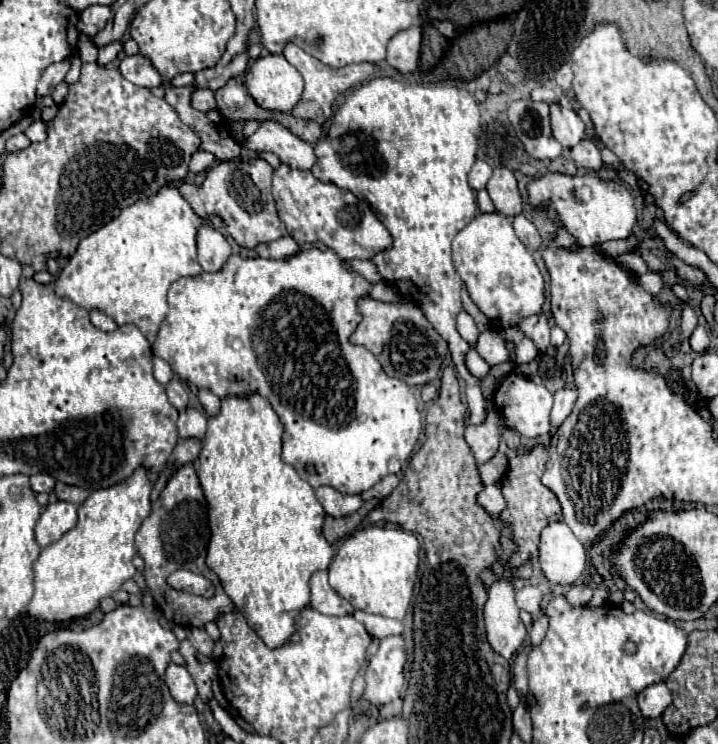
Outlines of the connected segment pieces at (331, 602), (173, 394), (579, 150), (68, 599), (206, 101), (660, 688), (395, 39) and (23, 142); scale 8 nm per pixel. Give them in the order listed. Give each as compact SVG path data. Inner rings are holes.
M317 571L309 579L311 587L311 607L323 615L351 615L355 609L341 599L327 583L327 571Z
M171 379L171 381L165 385L165 389L167 389L169 403L171 403L175 409L185 411L187 405L189 405L189 397L187 397L187 391L185 391L185 387L181 385L181 381L179 381L179 379Z
M583 139L583 141L579 141L577 145L569 147L569 149L567 149L567 155L569 155L577 165L583 165L583 167L587 167L587 169L599 169L599 167L603 165L599 149L597 149L595 143L589 141L589 139Z
M139 467L129 475L125 481L115 483L107 489L97 489L93 491L83 505L79 505L79 523L67 531L59 541L47 545L39 559L33 563L33 573L35 573L35 595L29 603L29 615L43 619L43 621L69 621L75 617L85 617L93 609L99 607L99 601L103 597L113 595L127 579L135 575L133 567L133 557L135 557L135 533L141 527L141 523L149 517L151 513L151 479L149 471L145 467Z
M195 87L195 89L193 89L191 105L193 105L197 111L217 109L217 103L215 103L215 97L213 97L213 91L211 91L211 89L205 89L205 87Z
M665 681L653 683L639 693L639 707L645 717L659 717L671 705L671 689Z
M413 25L391 37L387 45L387 63L401 73L417 69L421 48L421 27Z
M19 133L19 135L13 135L13 137L9 137L9 139L7 139L7 151L11 153L11 151L25 149L29 143L31 143L31 141L29 141L29 139L27 139L23 133Z

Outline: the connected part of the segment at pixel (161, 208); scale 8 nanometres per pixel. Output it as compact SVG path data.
M175 185L161 187L153 197L125 207L119 217L105 223L95 233L87 235L73 257L69 257L63 267L63 275L55 279L57 295L69 297L79 307L87 311L101 311L111 317L117 325L137 325L139 331L147 337L149 343L155 343L161 321L165 319L167 307L167 289L181 277L201 275L201 265L197 263L197 231L203 225L203 219L193 211L187 199L179 193Z

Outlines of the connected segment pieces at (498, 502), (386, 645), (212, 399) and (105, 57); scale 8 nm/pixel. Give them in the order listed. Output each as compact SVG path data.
M499 485L483 487L483 491L479 493L479 505L483 505L491 515L497 517L507 507L507 501L501 493L501 487Z
M389 635L381 639L377 655L371 659L367 669L367 687L363 697L371 699L371 703L385 705L401 695L405 687L405 667L407 649L405 639L401 635Z
M199 389L197 399L199 399L199 403L203 405L203 409L207 411L207 415L215 415L215 411L219 411L221 399L219 399L217 395L213 395L209 389Z
M120 41L111 42L99 51L99 59L97 59L97 61L99 61L101 65L107 65L109 61L113 61L113 59L119 55L122 49L123 46Z

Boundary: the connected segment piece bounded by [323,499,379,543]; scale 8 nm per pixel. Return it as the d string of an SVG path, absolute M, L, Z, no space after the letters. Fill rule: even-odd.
M371 499L371 501L365 501L363 507L351 515L345 515L341 519L331 519L331 517L325 517L325 525L323 525L323 535L329 543L337 543L341 541L345 535L349 535L351 531L355 531L361 521L367 517L367 513L371 509L375 509L379 505L377 499Z

